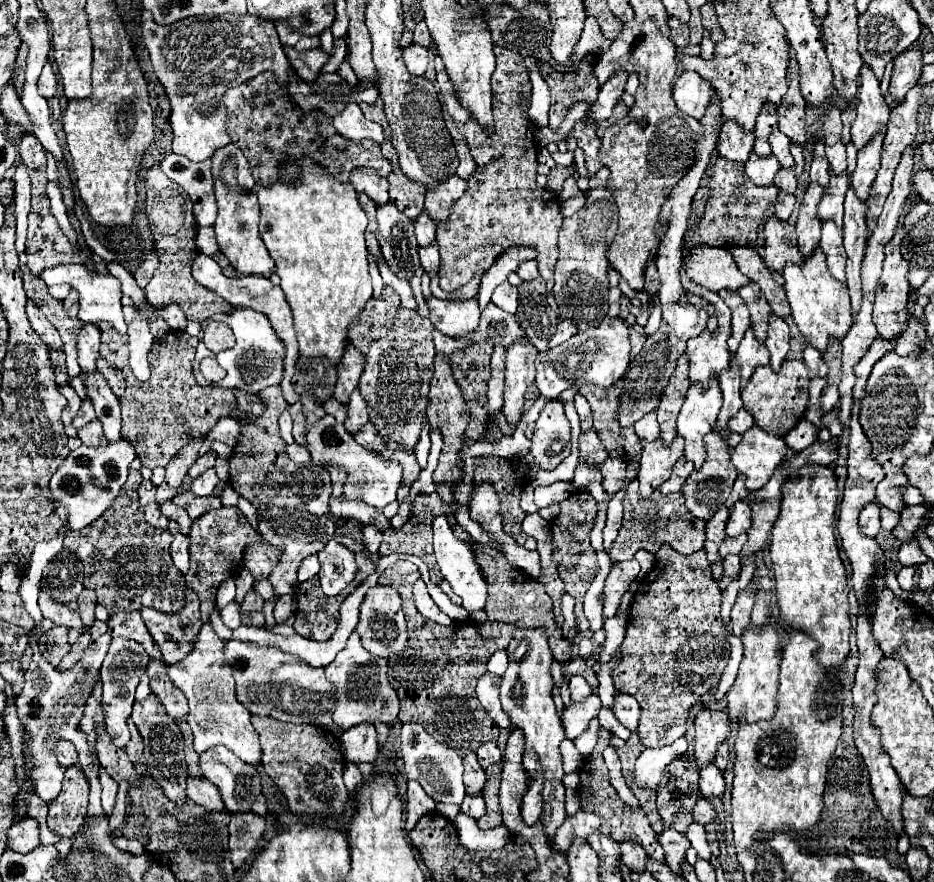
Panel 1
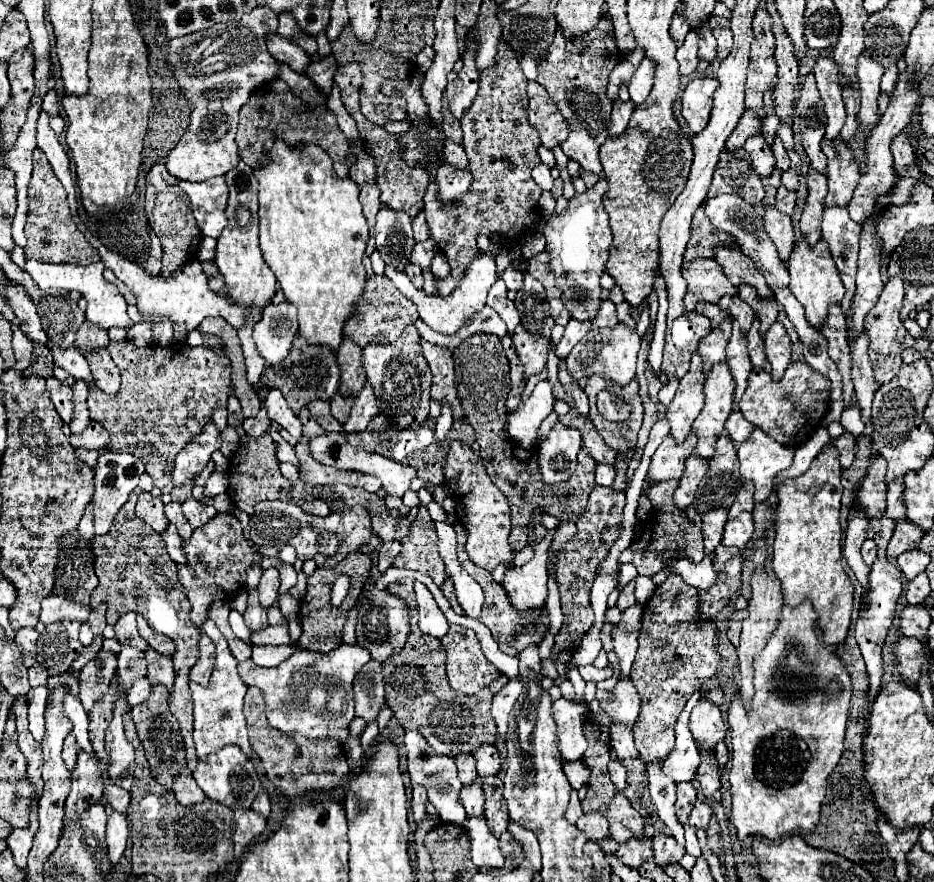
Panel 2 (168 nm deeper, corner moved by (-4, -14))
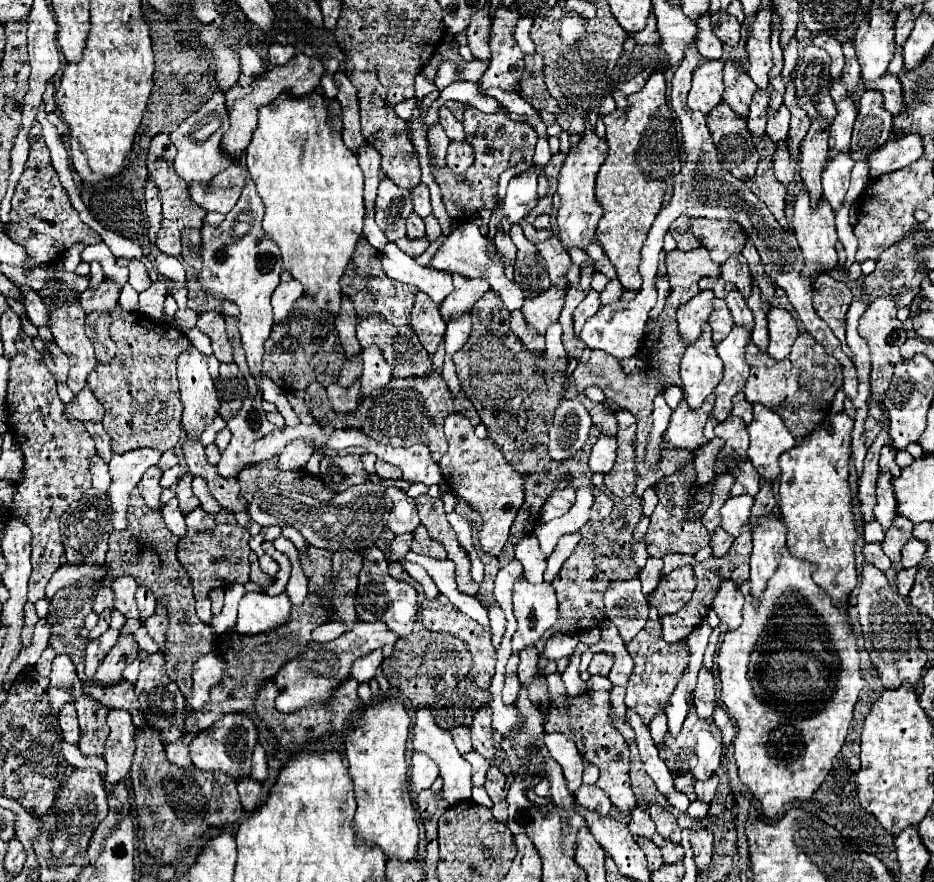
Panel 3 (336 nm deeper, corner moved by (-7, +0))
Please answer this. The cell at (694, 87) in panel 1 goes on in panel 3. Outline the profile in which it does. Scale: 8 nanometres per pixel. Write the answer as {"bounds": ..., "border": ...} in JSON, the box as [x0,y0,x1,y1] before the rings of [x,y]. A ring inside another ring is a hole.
{"bounds":[688,61,722,113],"border":[[[704,61],[692,79],[692,89],[688,93],[688,107],[702,113],[712,111],[722,101],[722,61]]]}

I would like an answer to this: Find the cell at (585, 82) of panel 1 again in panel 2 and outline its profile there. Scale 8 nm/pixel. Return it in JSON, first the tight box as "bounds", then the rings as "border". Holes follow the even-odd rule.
{"bounds":[537,19,621,175],"border":[[[601,19],[599,25],[589,31],[589,35],[583,35],[577,39],[577,43],[569,43],[561,31],[555,33],[553,45],[549,47],[549,53],[545,59],[537,65],[537,81],[547,89],[549,97],[557,105],[559,113],[565,117],[569,125],[569,137],[561,143],[563,153],[577,161],[581,169],[599,175],[601,163],[599,163],[599,149],[609,137],[609,115],[611,115],[611,101],[605,97],[607,77],[613,71],[613,67],[621,61],[621,51],[615,45],[613,37],[613,25],[607,19]]]}

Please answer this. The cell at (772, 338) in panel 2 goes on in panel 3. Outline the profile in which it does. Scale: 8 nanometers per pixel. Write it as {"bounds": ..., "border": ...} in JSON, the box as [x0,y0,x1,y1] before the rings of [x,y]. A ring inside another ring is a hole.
{"bounds":[768,307,798,361],"border":[[[772,307],[768,313],[768,331],[770,331],[770,345],[768,355],[776,361],[786,359],[790,355],[790,347],[798,337],[796,319],[786,311]]]}

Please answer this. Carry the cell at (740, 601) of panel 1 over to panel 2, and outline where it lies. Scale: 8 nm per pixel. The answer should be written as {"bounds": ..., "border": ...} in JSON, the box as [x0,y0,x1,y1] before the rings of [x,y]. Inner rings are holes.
{"bounds":[727,610,746,648],"border":[[[746,610],[734,612],[728,621],[727,637],[735,648],[739,646],[742,621],[746,617]]]}

